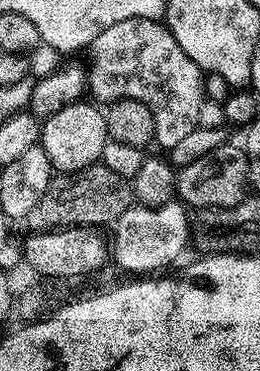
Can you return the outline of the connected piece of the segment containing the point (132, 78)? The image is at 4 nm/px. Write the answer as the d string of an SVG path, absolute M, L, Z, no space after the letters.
M134 17L113 27L105 27L97 39L86 50L85 74L89 93L99 103L120 101L128 97L145 103L153 111L155 141L160 150L170 151L189 135L189 131L199 128L197 115L205 100L203 92L203 70L181 51L181 43L173 39L162 20L149 17Z

